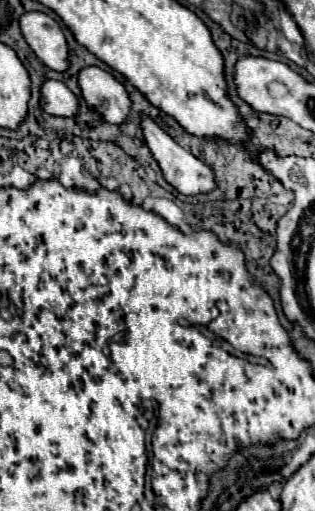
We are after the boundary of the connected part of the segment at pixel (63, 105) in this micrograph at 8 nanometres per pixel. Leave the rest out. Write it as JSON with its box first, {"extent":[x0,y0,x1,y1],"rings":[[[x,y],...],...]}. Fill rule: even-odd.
{"extent":[42,80,78,118],"rings":[[[46,80],[42,84],[42,108],[52,116],[72,118],[78,112],[78,98],[58,80]]]}

